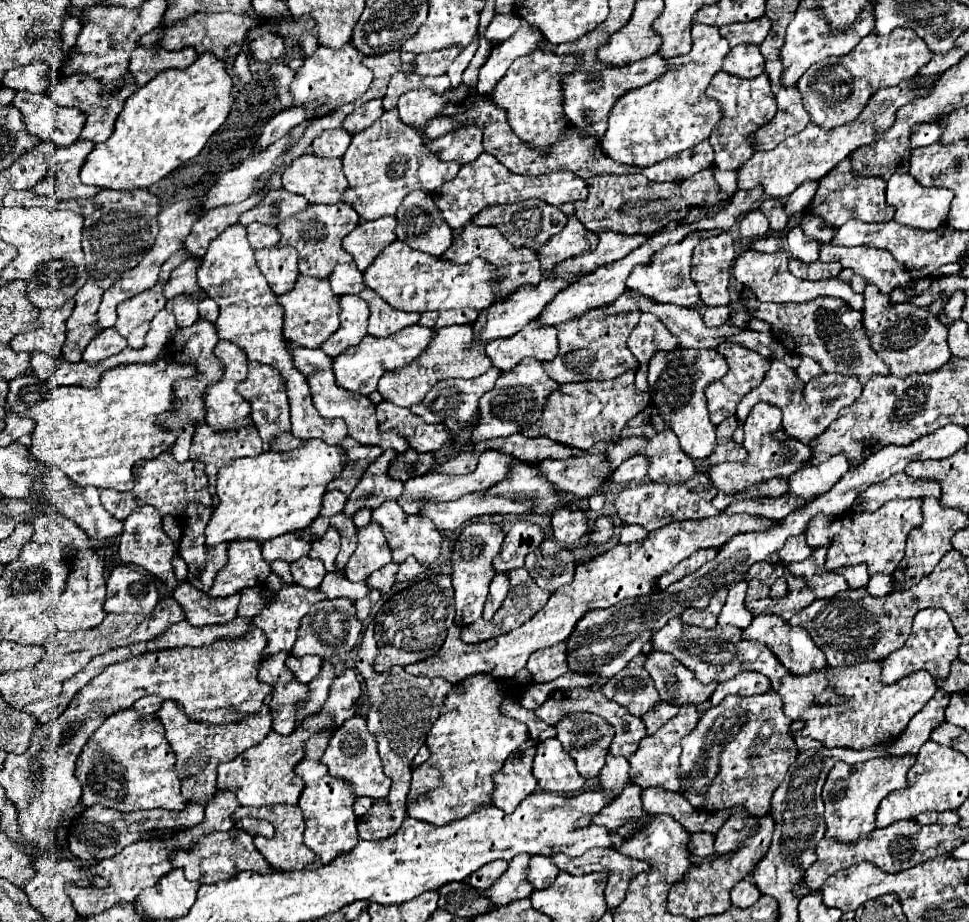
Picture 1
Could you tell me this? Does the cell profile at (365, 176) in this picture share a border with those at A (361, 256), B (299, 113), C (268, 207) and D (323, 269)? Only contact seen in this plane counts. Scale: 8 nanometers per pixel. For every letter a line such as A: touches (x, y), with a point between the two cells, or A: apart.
A: touches (377, 218)
B: apart
C: apart
D: touches (353, 208)

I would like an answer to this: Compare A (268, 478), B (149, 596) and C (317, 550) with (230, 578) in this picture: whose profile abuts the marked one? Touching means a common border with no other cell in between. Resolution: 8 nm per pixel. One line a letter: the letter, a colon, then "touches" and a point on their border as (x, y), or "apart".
A: touches (245, 539)
B: apart
C: apart

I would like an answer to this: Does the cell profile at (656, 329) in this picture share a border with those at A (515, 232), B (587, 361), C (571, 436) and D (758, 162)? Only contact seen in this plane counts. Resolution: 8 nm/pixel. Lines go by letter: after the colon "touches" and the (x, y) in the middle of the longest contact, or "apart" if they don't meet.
A: apart
B: touches (627, 344)
C: touches (636, 385)
D: apart

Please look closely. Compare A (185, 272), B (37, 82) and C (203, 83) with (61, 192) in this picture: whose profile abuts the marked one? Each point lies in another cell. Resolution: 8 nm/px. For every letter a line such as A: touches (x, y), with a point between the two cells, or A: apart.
A: apart
B: apart
C: touches (81, 168)

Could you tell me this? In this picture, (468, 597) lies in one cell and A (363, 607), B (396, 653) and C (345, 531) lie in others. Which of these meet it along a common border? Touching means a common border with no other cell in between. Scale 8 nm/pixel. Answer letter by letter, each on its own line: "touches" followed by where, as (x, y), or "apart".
A: apart
B: touches (453, 598)
C: apart

